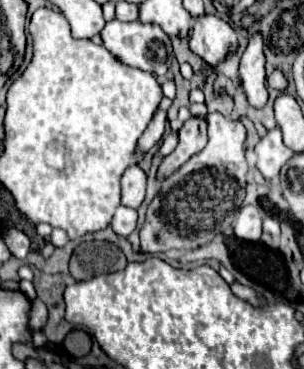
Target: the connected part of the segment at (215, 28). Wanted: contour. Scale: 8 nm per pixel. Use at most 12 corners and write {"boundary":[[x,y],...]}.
{"boundary":[[217,16],[195,20],[191,50],[211,66],[239,48],[235,28]]}

